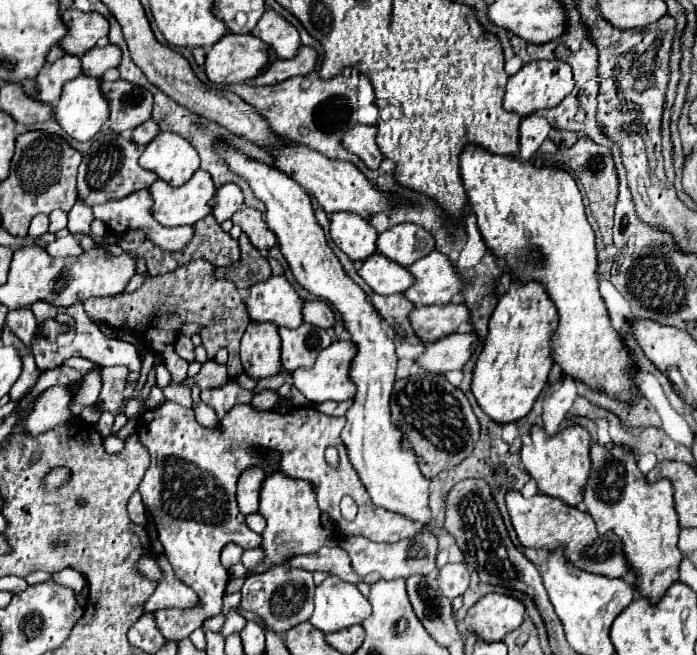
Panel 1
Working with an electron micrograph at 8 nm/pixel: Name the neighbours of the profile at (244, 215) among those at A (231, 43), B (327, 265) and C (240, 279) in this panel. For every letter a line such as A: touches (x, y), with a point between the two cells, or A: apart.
A: apart
B: touches (270, 229)
C: touches (250, 241)

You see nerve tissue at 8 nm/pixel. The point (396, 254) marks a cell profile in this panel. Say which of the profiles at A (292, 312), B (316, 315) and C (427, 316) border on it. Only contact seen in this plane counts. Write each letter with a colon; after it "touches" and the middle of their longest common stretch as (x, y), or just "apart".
A: apart
B: apart
C: apart

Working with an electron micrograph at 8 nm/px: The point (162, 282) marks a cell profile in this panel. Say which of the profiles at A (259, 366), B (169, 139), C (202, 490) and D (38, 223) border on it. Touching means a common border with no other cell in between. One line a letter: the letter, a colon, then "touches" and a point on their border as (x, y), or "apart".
A: touches (239, 347)
B: apart
C: touches (178, 403)
D: apart

